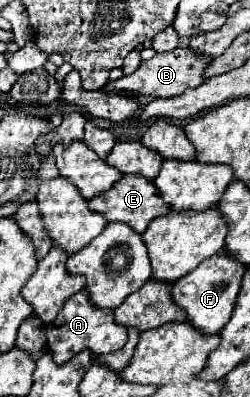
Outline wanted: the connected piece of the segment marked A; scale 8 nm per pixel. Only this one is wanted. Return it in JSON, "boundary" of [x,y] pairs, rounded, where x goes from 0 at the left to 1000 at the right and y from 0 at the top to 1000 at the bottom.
{"boundary":[[[324,728],[316,738],[300,738],[252,768],[252,778],[220,798],[220,809],[204,819],[188,819],[180,829],[188,829],[196,884],[212,889],[220,914],[236,914],[236,919],[260,914],[260,909],[276,909],[300,889],[348,879],[348,874],[380,894],[412,894],[412,889],[476,884],[508,864],[508,824],[460,814],[460,783],[444,783],[444,778],[396,778],[396,773],[364,768],[364,748],[348,743],[348,728]]]}

